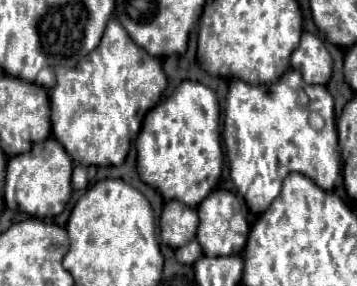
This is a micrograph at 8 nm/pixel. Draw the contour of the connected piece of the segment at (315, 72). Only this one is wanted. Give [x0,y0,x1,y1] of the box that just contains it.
[291,33,333,85]

